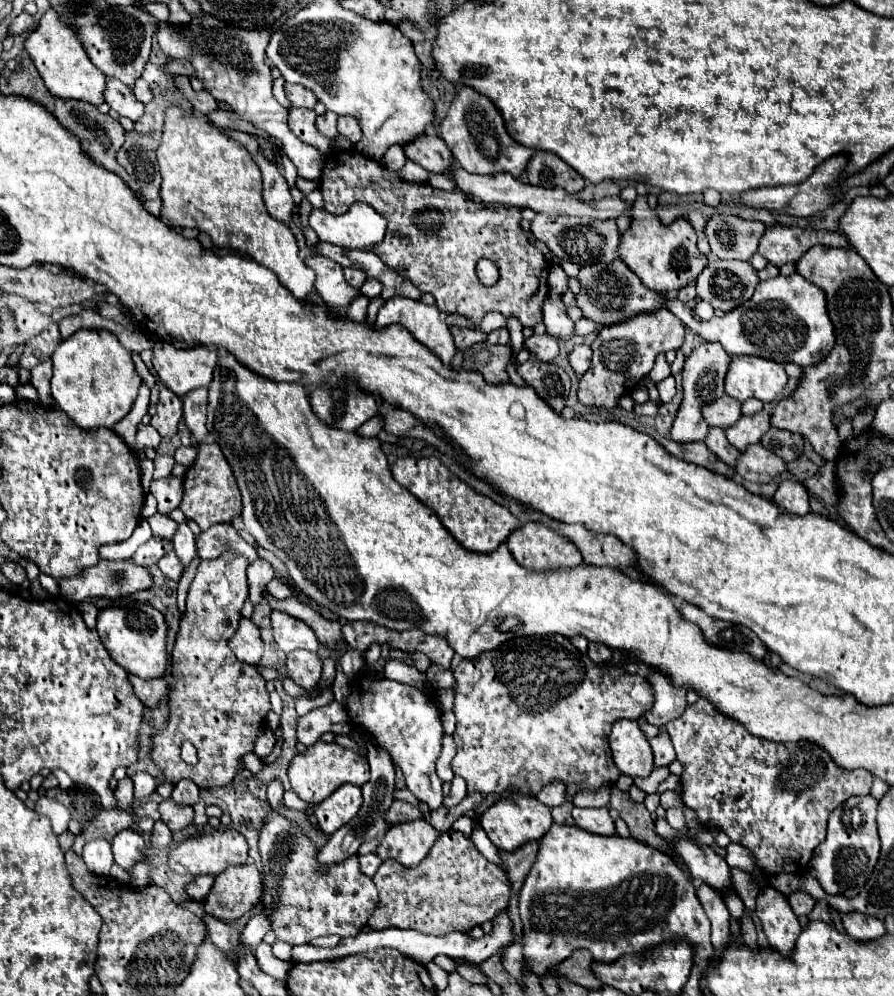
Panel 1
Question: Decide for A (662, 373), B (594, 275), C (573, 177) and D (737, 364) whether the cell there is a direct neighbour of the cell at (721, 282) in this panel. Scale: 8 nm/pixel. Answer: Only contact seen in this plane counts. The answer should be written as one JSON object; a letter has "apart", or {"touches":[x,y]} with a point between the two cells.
{"A":"apart","B":"apart","C":"apart","D":"apart"}

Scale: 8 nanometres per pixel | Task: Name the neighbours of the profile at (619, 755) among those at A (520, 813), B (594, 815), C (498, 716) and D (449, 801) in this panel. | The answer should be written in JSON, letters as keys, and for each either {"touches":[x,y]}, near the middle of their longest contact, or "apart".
{"A":"apart","B":"apart","C":{"touches":[608,743]},"D":"apart"}

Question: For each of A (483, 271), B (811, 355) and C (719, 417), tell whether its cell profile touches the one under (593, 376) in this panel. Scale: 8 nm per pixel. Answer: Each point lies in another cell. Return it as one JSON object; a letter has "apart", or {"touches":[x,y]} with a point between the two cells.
{"A":"apart","B":{"touches":[676,316]},"C":"apart"}

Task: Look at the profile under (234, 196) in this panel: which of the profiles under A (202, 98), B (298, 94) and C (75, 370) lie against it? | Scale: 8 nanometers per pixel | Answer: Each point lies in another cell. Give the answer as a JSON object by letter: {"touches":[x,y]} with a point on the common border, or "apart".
{"A":{"touches":[198,113]},"B":"apart","C":"apart"}

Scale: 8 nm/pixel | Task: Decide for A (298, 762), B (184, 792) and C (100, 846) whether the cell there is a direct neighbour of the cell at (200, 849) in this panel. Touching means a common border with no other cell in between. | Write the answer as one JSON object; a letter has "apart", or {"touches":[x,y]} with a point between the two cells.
{"A":"apart","B":"apart","C":"apart"}

